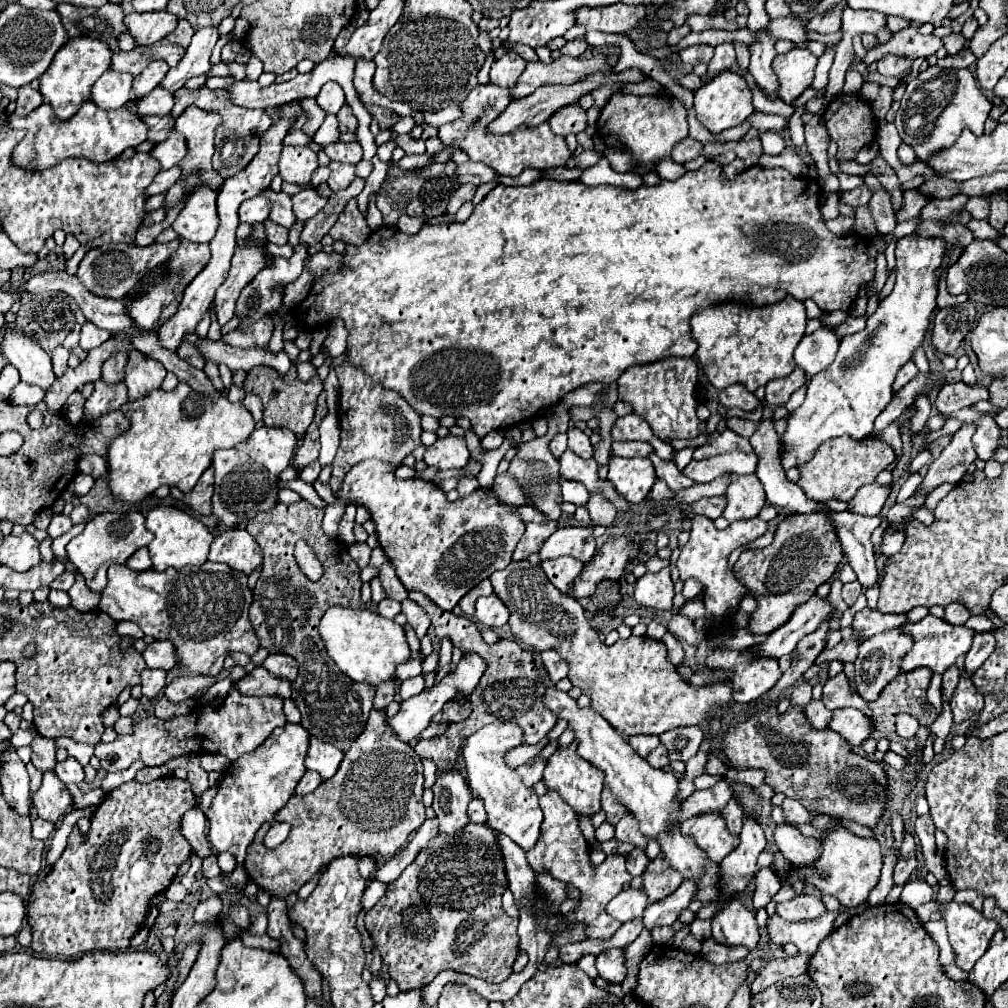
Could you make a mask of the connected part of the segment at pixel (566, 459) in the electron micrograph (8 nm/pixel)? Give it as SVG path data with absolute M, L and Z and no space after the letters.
M566 451L560 457L560 473L570 479L586 485L589 493L601 491L602 495L606 495L606 499L610 499L610 503L620 511L620 513L628 513L630 511L630 503L626 503L622 499L622 495L618 495L618 491L614 491L614 485L610 483L610 479L600 479L598 477L598 463L594 459L582 459L572 451Z

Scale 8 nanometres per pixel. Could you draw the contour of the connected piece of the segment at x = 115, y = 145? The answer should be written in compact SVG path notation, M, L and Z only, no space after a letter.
M84 101L80 111L70 117L68 121L62 121L54 115L50 103L42 103L34 113L26 117L10 115L8 117L8 127L10 129L22 129L26 131L24 139L14 147L12 153L12 163L22 169L22 171L46 171L54 165L58 165L64 159L70 157L86 157L94 163L104 163L114 157L118 157L124 149L136 147L146 139L148 127L142 123L138 115L132 115L128 109L114 109L114 111L104 111L98 109L94 101Z

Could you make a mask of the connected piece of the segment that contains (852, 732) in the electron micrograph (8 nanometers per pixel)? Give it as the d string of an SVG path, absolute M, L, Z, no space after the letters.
M844 707L844 709L834 711L830 729L840 733L850 745L860 745L862 741L866 741L870 737L870 733L874 729L874 721L872 721L872 717L864 715L862 711L854 709L854 707Z

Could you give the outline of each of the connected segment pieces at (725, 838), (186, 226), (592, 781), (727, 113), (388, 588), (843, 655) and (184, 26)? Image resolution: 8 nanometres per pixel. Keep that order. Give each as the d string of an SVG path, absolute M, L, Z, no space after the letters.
M710 811L710 815L696 815L682 823L684 833L692 833L698 847L708 853L708 857L720 863L736 845L738 837L730 835L726 829L726 819L720 811Z
M196 187L172 223L172 229L182 239L190 239L194 243L210 243L218 229L216 191L210 187Z
M572 743L566 749L556 751L544 769L544 779L546 787L550 791L560 793L560 797L576 811L582 815L594 815L600 811L600 793L602 793L602 783L604 783L604 773L600 769L596 769L594 765L590 765L588 761L584 761L582 757L576 755L576 743Z
M726 71L718 77L714 77L710 83L704 83L696 93L694 93L694 109L698 115L698 121L710 131L710 133L720 133L728 127L736 127L740 125L748 115L754 113L752 107L752 91L748 89L746 81L732 73Z
M388 561L380 567L378 579L382 581L382 587L384 587L384 591L386 591L386 595L388 595L390 599L394 599L394 601L404 601L404 599L408 597L408 591L402 587L400 579L398 579L396 573L394 573L394 567L392 567Z
M852 635L848 641L842 639L834 649L824 649L815 664L824 663L824 661L832 661L832 659L838 659L842 663L848 663L848 661L854 661L858 655L858 637Z
M180 19L178 21L178 27L166 37L170 43L176 43L176 45L180 45L180 47L188 47L188 41L192 39L192 35L194 35L194 29L190 27L190 23L188 21L184 21L184 19Z

